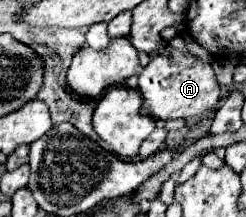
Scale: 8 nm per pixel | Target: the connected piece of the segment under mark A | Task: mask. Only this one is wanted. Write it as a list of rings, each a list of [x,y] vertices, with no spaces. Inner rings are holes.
[[[163,47],[163,53],[151,57],[149,65],[141,69],[137,89],[143,97],[141,111],[155,119],[189,119],[199,117],[219,101],[219,83],[211,63],[201,61],[189,51]]]

